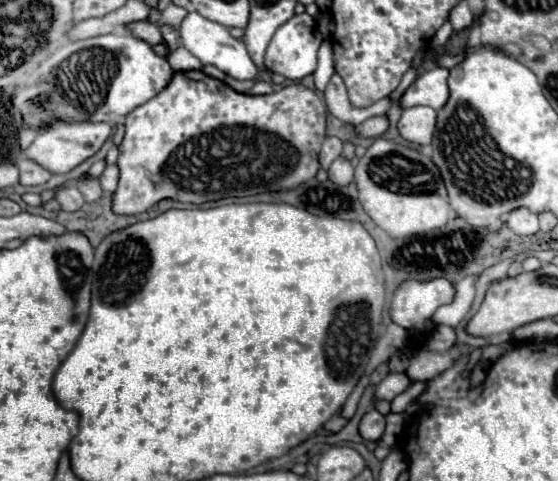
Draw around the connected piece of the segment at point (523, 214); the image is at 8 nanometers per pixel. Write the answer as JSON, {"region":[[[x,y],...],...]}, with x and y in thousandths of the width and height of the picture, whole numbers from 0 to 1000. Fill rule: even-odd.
{"region":[[[923,435],[909,451],[909,468],[927,489],[959,489],[966,484],[966,455],[944,435]]]}

